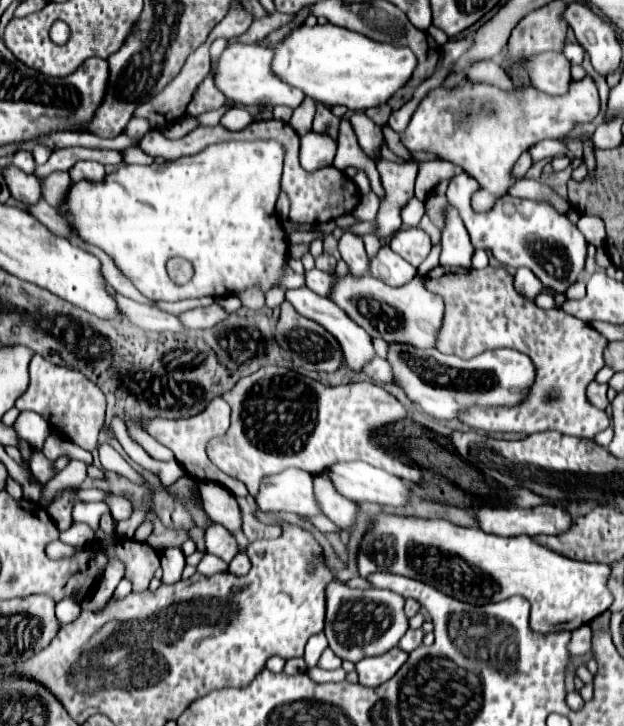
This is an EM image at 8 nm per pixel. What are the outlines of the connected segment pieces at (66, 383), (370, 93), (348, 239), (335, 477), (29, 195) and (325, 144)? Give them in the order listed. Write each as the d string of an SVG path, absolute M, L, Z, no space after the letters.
M34 356L30 362L30 386L16 400L18 410L34 410L38 412L54 432L62 434L76 446L92 452L96 448L98 434L104 424L106 398L102 390L90 382L82 372L56 366L42 356Z
M330 22L316 24L312 28L302 24L288 36L288 40L272 46L272 50L276 52L272 68L276 68L276 74L284 82L300 88L304 94L324 104L342 104L352 112L364 112L386 104L410 82L418 66L418 60L410 48L376 42L360 32L352 32Z
M346 232L338 241L338 250L342 254L342 260L348 264L352 276L362 278L362 276L368 274L370 260L366 256L366 250L364 250L360 236Z
M348 462L348 464L334 464L328 470L336 490L350 500L356 502L374 502L382 506L406 506L412 502L412 488L398 476L392 476L380 468L374 468L364 462Z
M6 166L2 170L10 194L16 202L24 204L24 206L34 206L40 198L42 198L42 182L36 176L28 176L24 172L20 172L16 166Z
M316 132L304 134L300 140L300 164L308 172L330 166L330 140L316 136Z

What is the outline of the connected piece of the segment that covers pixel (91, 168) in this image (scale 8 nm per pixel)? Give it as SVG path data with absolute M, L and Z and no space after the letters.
M78 162L76 168L72 168L70 176L74 182L80 182L80 180L100 182L100 180L104 180L104 166L96 164L96 162Z

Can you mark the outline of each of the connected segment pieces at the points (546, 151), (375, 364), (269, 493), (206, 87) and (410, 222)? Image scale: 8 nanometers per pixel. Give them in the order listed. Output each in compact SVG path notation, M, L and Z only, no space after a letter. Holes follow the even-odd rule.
M555 139L543 140L530 148L530 154L532 154L532 158L534 158L534 160L553 157L555 155L562 154L562 152L566 152L564 144ZM538 146L540 146L540 150L536 150Z
M378 356L370 364L364 366L364 374L368 378L372 378L374 382L380 382L380 384L396 384L390 364L384 358L378 358Z
M288 468L276 476L264 478L256 496L262 512L292 512L300 516L320 516L320 504L314 494L312 474Z
M208 74L202 84L198 86L198 90L194 92L190 104L188 104L188 114L192 116L198 116L198 114L204 114L204 112L210 112L210 110L218 110L220 106L224 106L224 96L214 88L214 74Z
M412 198L412 200L409 200L408 204L404 206L404 212L402 212L402 223L404 226L414 228L414 226L420 224L422 216L424 216L424 204L422 204L420 200L414 200L414 198Z

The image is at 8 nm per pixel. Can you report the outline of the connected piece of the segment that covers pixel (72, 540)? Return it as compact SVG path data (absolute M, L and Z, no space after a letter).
M74 522L68 530L60 532L60 540L66 544L88 544L88 540L94 540L94 534L88 524Z

